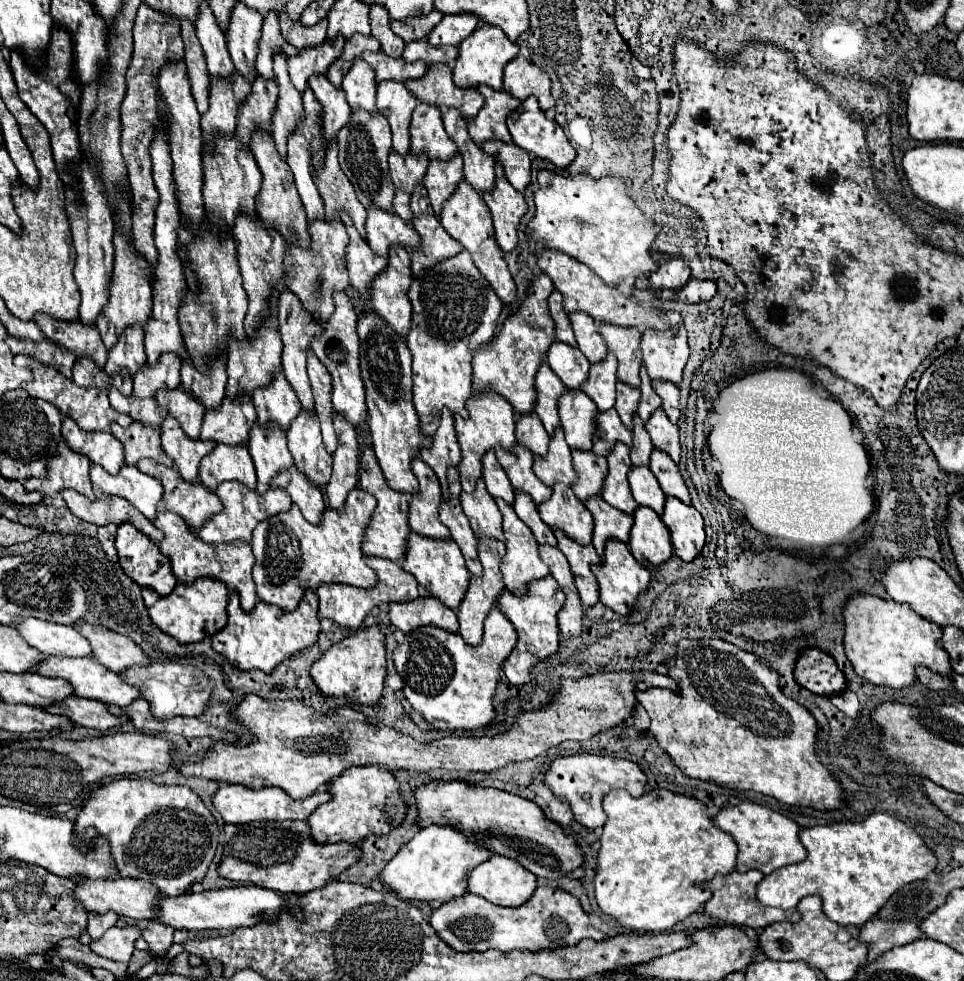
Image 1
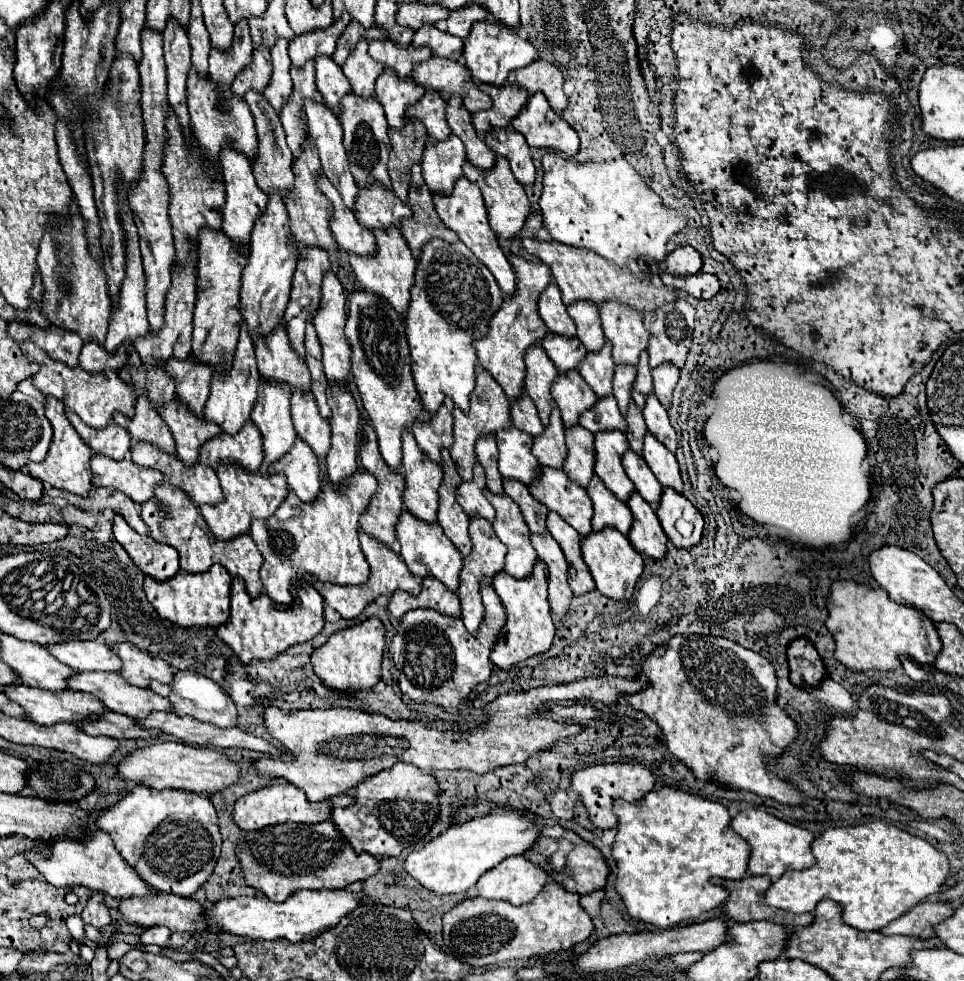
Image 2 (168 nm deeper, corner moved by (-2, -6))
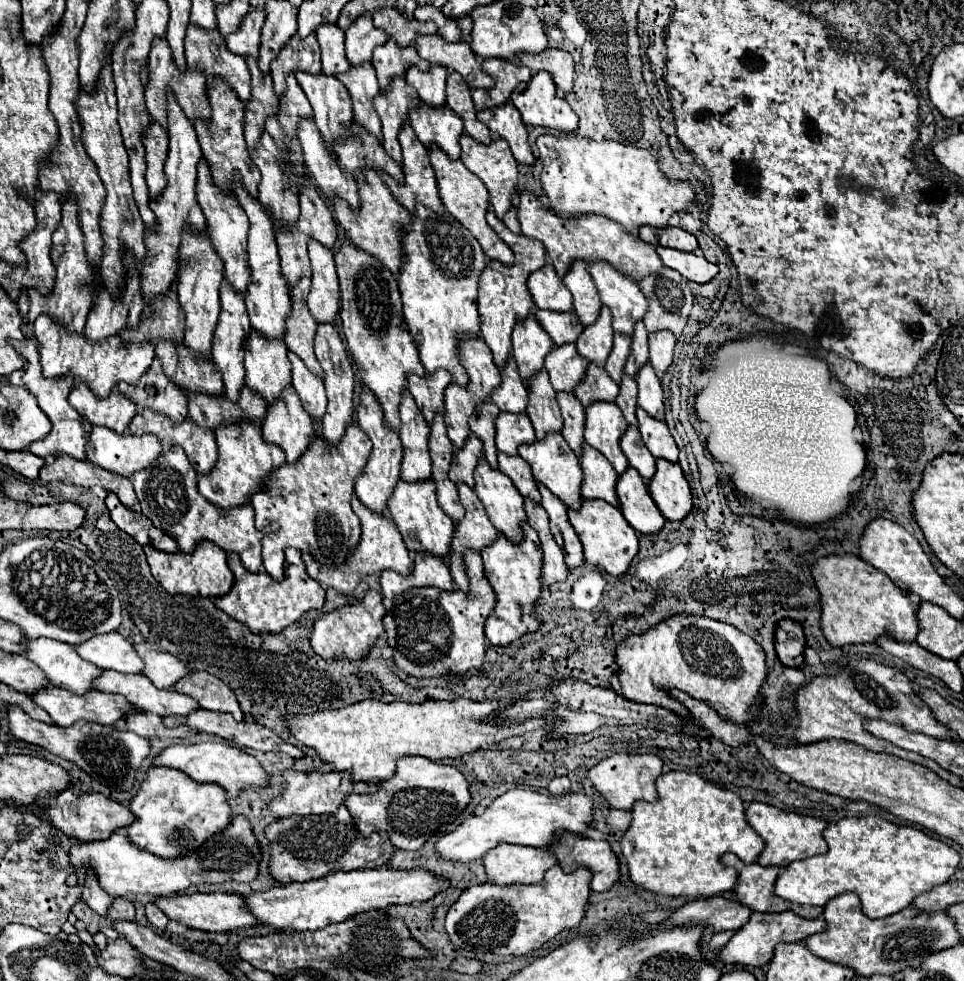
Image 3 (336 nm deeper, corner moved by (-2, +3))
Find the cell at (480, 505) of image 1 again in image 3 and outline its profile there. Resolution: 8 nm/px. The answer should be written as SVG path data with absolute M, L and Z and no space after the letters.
M470 435L466 445L454 453L454 461L450 467L450 479L454 483L462 481L468 487L474 487L474 469L482 457L482 441L476 435Z

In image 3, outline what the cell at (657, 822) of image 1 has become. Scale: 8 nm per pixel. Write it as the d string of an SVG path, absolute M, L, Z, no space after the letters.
M688 771L660 775L656 791L658 799L654 803L634 803L632 823L620 841L630 881L666 897L698 899L730 891L736 883L736 871L724 867L720 855L730 851L744 863L752 863L764 849L762 837L744 819L742 799Z

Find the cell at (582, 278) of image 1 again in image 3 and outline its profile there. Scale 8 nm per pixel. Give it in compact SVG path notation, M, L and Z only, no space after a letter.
M520 193L520 203L518 203L516 213L522 225L522 233L530 239L538 239L544 243L546 253L560 279L564 279L564 275L570 271L570 265L578 259L586 263L606 261L616 271L628 275L636 283L640 283L648 275L656 275L656 271L662 271L664 267L662 261L658 259L654 245L648 245L640 241L638 237L632 237L622 227L618 227L618 223L606 217L586 215L586 217L572 219L572 221L564 221L558 215L554 215L550 209L542 209L540 201L532 193Z

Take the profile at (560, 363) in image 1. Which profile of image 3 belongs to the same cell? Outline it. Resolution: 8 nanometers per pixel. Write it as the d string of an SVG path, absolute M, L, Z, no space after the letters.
M536 311L536 319L542 329L550 335L554 345L568 345L576 343L578 335L582 335L584 327L578 321L576 313L554 313L554 311Z

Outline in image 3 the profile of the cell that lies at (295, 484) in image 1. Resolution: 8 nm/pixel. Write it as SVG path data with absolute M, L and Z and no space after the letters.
M290 387L282 399L268 409L262 423L262 437L266 443L278 445L286 453L288 463L296 463L310 447L314 425L306 415L296 391Z

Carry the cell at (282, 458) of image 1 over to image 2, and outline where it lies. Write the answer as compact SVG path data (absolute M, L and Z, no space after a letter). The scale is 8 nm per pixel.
M260 378L260 386L258 386L258 400L254 404L254 410L250 414L250 418L254 420L254 424L258 426L258 430L262 432L264 438L264 462L260 466L260 470L264 474L268 474L268 466L276 460L280 460L294 444L296 440L296 430L290 418L290 386L276 382L276 380L264 380Z

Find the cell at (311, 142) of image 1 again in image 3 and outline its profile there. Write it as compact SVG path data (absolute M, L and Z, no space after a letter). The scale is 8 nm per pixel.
M294 35L270 65L274 91L278 97L286 91L286 71L296 73L298 69L312 75L320 73L320 47L316 43L316 35L308 35L306 39Z

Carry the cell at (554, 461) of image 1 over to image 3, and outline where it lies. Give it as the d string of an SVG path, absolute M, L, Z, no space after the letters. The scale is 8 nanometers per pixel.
M538 371L528 385L528 409L526 415L530 417L536 439L542 441L548 433L558 433L562 429L562 415L556 401L556 391L550 385L546 371Z

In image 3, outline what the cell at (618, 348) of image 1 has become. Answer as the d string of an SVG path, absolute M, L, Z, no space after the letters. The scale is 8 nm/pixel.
M604 261L590 263L588 271L598 287L600 301L612 313L612 329L632 337L634 323L646 315L646 297L630 277L614 271L614 267Z

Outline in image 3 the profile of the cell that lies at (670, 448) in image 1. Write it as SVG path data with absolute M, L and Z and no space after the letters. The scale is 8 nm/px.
M646 363L636 377L638 383L638 405L654 419L664 421L664 401L662 401L662 385L654 375L654 369Z

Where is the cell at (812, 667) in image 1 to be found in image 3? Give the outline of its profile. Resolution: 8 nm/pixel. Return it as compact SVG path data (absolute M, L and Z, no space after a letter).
M782 619L776 625L776 653L786 667L802 667L806 651L806 635L802 625L790 619Z

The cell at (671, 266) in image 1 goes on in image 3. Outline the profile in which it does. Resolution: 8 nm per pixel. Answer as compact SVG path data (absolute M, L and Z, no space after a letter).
M666 227L658 233L658 245L662 247L670 247L670 249L678 249L678 251L686 251L686 253L694 253L698 249L698 241L692 233L678 229L678 227Z

